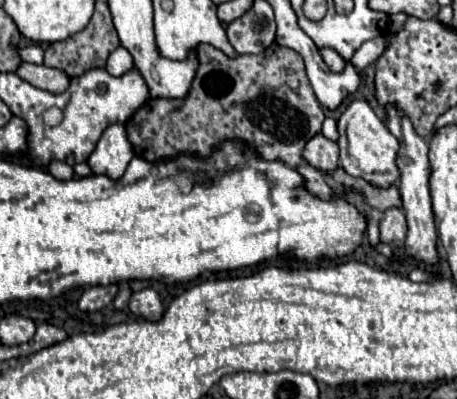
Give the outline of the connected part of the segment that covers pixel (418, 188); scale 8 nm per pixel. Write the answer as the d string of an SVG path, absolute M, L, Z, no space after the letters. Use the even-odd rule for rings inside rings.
M394 106L386 108L386 126L388 130L400 140L400 156L398 156L398 168L402 172L400 178L400 196L402 196L402 206L404 206L404 214L408 220L408 238L404 242L404 256L408 258L416 258L422 260L430 266L438 266L440 258L438 258L438 236L436 236L436 226L434 226L434 214L432 214L432 200L430 200L430 160L428 160L428 142L416 134L416 130L412 128L410 120L404 116L404 112L400 112Z

